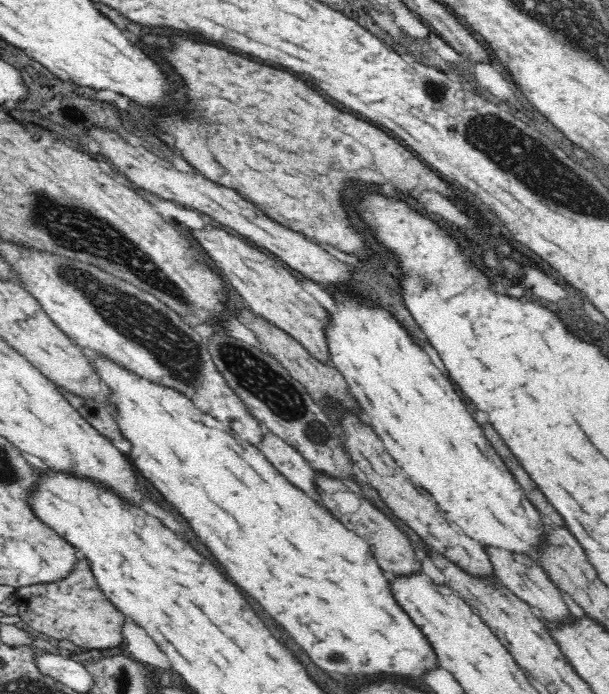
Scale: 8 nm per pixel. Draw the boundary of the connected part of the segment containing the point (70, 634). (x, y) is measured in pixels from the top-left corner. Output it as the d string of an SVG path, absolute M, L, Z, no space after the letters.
M78 558L72 572L66 574L62 580L20 586L13 594L18 604L18 615L26 626L42 632L46 637L59 641L68 639L76 647L91 650L112 648L124 642L120 634L124 616L108 602L108 598L104 598L84 558Z

